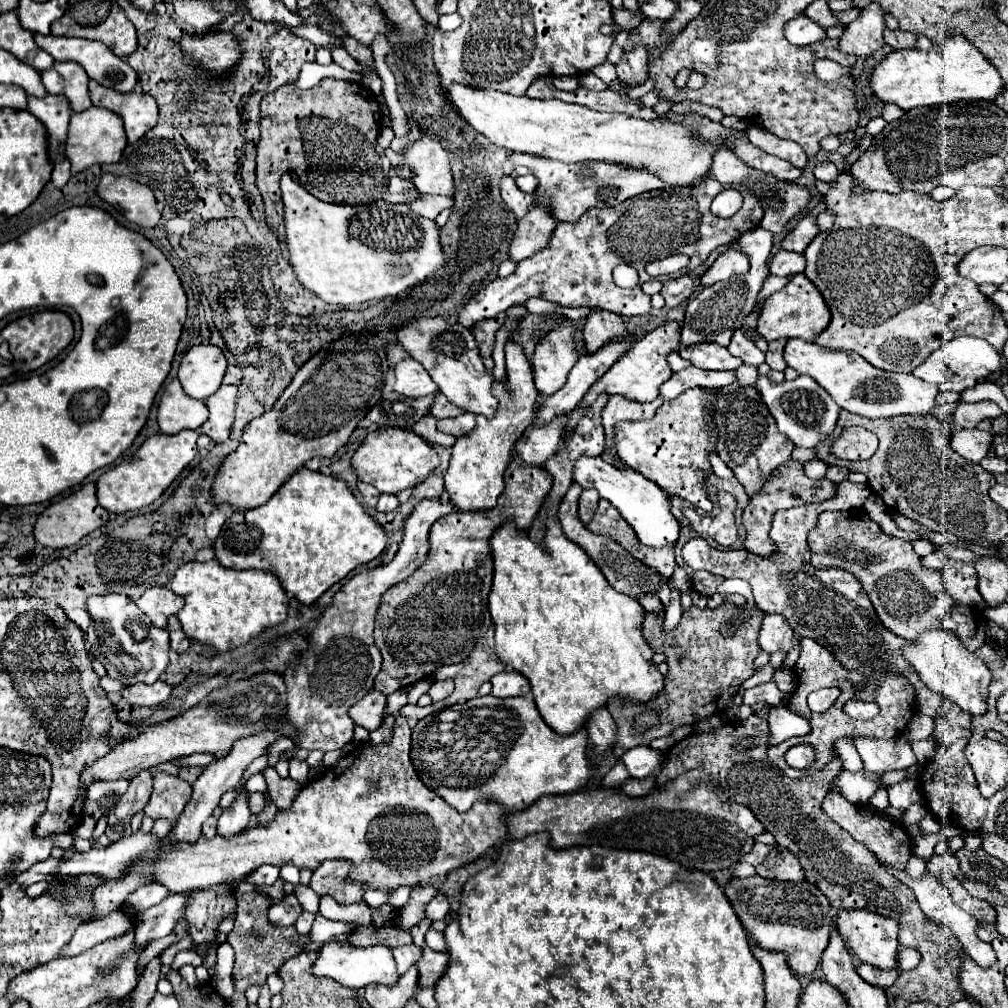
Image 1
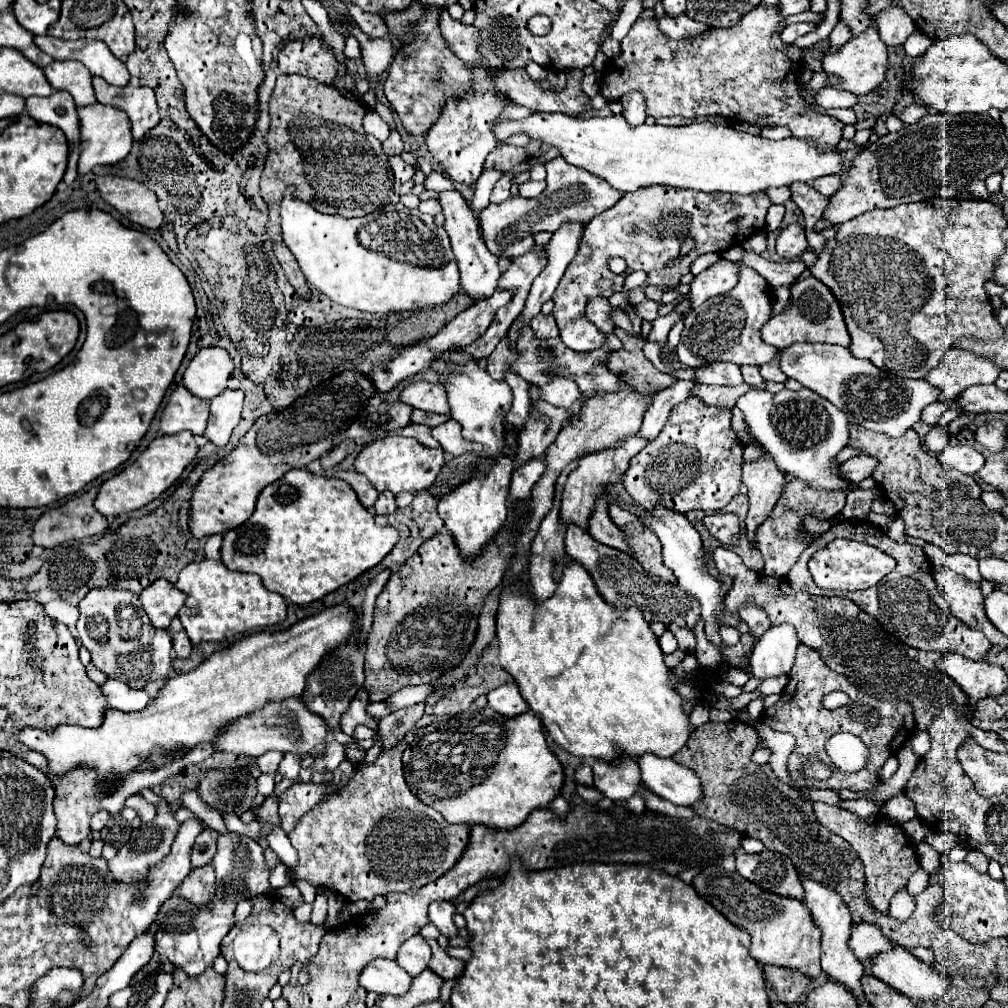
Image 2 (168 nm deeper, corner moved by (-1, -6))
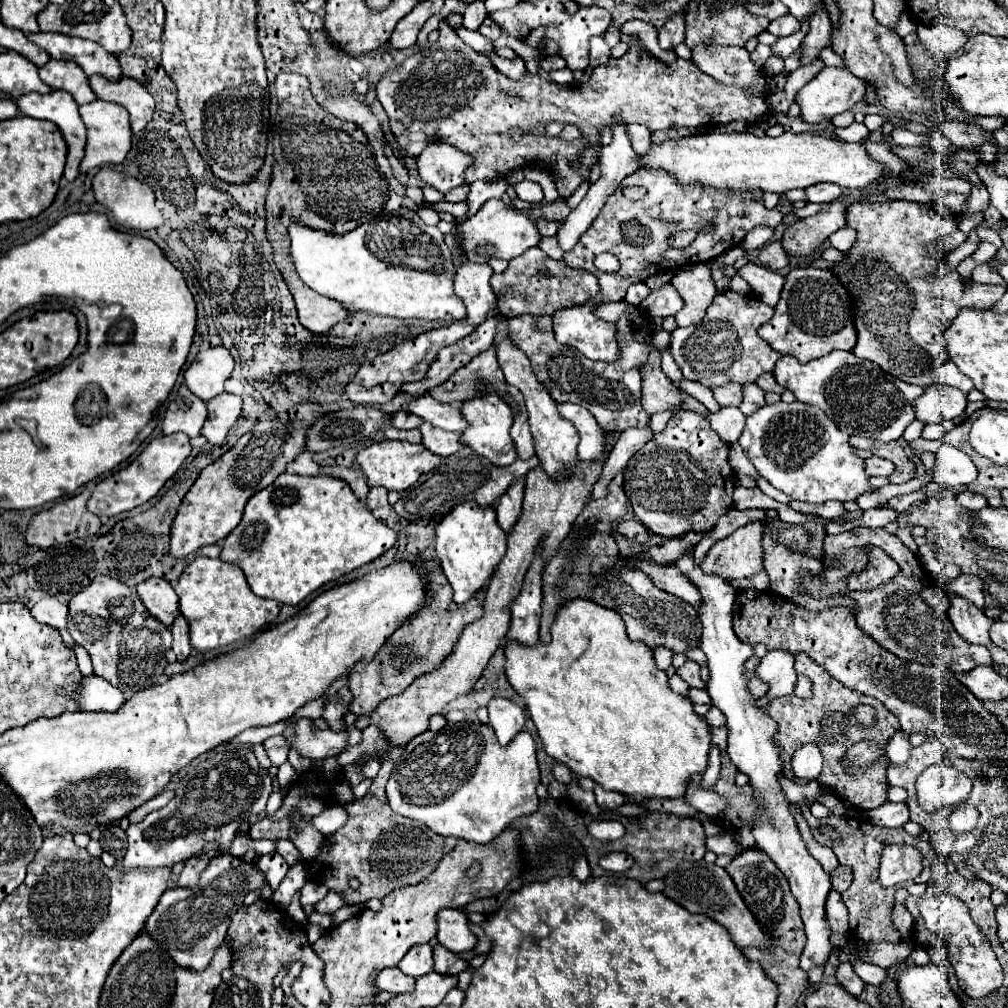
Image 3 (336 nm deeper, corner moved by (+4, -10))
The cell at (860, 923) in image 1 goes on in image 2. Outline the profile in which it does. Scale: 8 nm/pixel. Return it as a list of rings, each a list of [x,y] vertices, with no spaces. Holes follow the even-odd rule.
[[[898,946],[888,954],[874,956],[872,974],[914,1002],[938,1002],[950,988],[950,978],[946,974],[940,974],[932,964],[916,960],[916,956],[912,956],[904,946]]]

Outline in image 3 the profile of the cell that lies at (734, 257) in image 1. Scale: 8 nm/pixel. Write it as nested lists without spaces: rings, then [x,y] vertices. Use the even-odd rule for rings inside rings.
[[[695,264],[691,266],[691,270],[681,270],[677,272],[671,282],[675,284],[675,288],[679,290],[685,306],[683,306],[683,314],[705,314],[707,306],[713,302],[713,298],[717,296],[717,286],[715,280],[711,276],[711,268],[707,264]]]

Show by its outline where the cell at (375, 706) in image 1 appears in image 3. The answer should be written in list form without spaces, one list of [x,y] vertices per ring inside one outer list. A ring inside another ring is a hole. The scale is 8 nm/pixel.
[[[347,686],[341,688],[341,690],[337,690],[335,698],[331,696],[325,702],[325,714],[323,714],[323,718],[329,722],[331,730],[335,730],[335,732],[343,732],[345,730],[343,716],[349,712],[349,704],[351,702],[353,702],[353,694],[351,694],[351,690]]]

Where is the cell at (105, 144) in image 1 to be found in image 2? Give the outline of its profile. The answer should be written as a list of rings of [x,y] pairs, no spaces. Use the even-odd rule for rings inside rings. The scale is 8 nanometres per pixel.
[[[100,102],[92,106],[78,108],[80,116],[80,160],[78,160],[78,174],[88,174],[94,166],[102,164],[116,164],[124,160],[132,148],[132,134],[130,134],[130,120],[128,114],[124,114],[120,108],[104,106]]]

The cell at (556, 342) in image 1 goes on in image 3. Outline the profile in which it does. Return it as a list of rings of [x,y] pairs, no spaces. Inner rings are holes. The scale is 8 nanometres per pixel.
[[[557,402],[557,410],[565,420],[569,420],[575,426],[579,434],[579,446],[577,446],[579,458],[581,460],[597,458],[603,452],[605,432],[599,428],[595,418],[579,404],[571,404],[571,402]]]

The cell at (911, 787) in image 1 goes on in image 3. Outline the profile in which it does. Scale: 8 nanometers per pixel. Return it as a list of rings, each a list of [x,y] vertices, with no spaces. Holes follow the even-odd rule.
[[[885,802],[883,806],[875,808],[875,810],[869,810],[867,812],[867,818],[877,824],[877,826],[885,826],[885,828],[899,828],[903,826],[905,822],[909,822],[909,808],[907,804],[899,802]]]

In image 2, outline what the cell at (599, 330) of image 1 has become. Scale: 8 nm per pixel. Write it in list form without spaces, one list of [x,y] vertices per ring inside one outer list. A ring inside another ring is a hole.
[[[616,328],[616,336],[622,340],[622,350],[610,354],[608,368],[612,372],[620,372],[620,378],[624,376],[624,382],[628,382],[636,392],[642,394],[656,394],[668,386],[674,384],[674,376],[660,372],[644,354],[642,336],[634,336],[626,330]]]

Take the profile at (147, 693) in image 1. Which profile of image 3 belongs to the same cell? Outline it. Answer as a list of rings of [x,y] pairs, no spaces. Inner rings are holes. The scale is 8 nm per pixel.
[[[99,676],[83,678],[79,690],[67,690],[75,700],[79,698],[81,710],[93,712],[117,712],[125,704],[125,694]]]

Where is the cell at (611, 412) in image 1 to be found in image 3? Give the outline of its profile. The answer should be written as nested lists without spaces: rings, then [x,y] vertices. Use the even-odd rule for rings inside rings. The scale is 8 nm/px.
[[[619,472],[607,486],[607,496],[591,500],[585,510],[577,516],[569,536],[559,544],[555,556],[547,562],[543,570],[543,616],[541,616],[541,640],[549,642],[549,628],[555,620],[557,608],[571,598],[589,598],[593,576],[615,566],[617,544],[613,540],[613,524],[621,522],[627,512],[627,498],[623,492],[623,474]]]

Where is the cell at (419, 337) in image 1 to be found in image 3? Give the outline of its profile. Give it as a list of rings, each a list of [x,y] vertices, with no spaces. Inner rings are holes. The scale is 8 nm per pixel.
[[[495,392],[479,394],[479,396],[471,398],[471,400],[465,400],[463,406],[461,406],[461,414],[469,424],[467,430],[461,434],[461,444],[473,448],[479,456],[489,458],[497,466],[513,464],[513,460],[517,458],[515,444],[513,444],[513,440],[509,436],[509,428],[513,424],[513,412],[499,394],[495,394]]]

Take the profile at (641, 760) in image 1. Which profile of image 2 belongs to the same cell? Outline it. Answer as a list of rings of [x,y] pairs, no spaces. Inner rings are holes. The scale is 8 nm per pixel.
[[[646,754],[638,758],[642,784],[656,796],[676,806],[692,806],[702,798],[702,784],[696,772],[676,764],[672,758]]]

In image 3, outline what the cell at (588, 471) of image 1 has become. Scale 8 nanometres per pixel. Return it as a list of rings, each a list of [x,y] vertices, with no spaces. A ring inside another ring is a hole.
[[[689,548],[677,562],[675,566],[681,570],[681,574],[699,590],[701,594],[701,604],[697,608],[699,620],[703,624],[703,636],[701,636],[701,650],[707,656],[707,668],[711,672],[709,682],[707,682],[707,692],[713,700],[713,706],[717,706],[725,716],[727,716],[727,728],[729,728],[729,746],[727,752],[733,760],[733,764],[749,774],[749,784],[757,792],[757,800],[763,808],[763,818],[755,824],[753,836],[757,840],[757,848],[763,850],[775,864],[777,868],[785,874],[789,880],[791,892],[795,900],[801,906],[801,918],[805,926],[805,948],[801,954],[801,968],[811,970],[815,966],[825,966],[835,950],[831,942],[831,928],[827,922],[825,914],[825,902],[831,892],[831,880],[829,874],[821,868],[821,864],[807,852],[805,842],[795,826],[795,820],[789,812],[789,802],[785,800],[781,786],[777,784],[777,774],[781,772],[781,762],[779,762],[779,748],[773,742],[775,734],[775,722],[767,718],[763,708],[755,706],[755,698],[747,690],[745,682],[745,672],[743,672],[743,662],[753,656],[753,648],[749,644],[743,644],[735,634],[731,626],[731,612],[733,612],[733,602],[735,602],[735,590],[719,576],[715,574],[705,574],[699,564],[695,564],[693,550]]]

